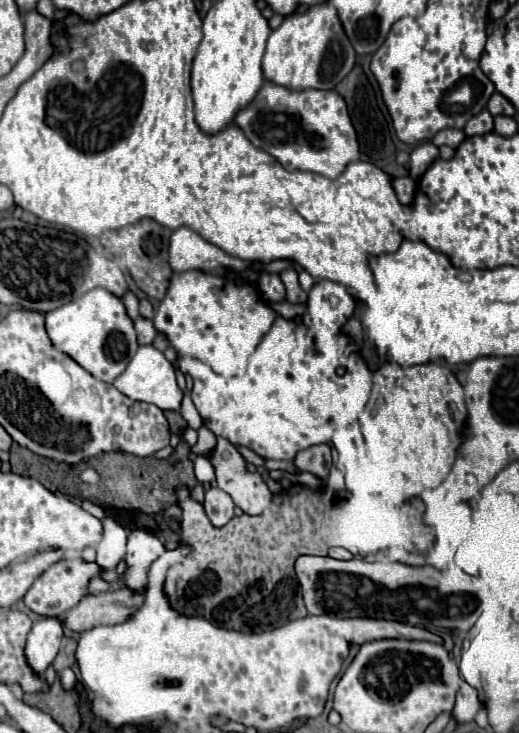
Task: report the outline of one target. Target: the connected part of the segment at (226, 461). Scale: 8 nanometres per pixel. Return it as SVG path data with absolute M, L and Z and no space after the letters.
M226 438L218 440L208 460L216 468L218 488L228 492L242 512L250 516L258 516L264 512L264 508L272 500L272 492L260 478L260 474L246 472L244 458Z

